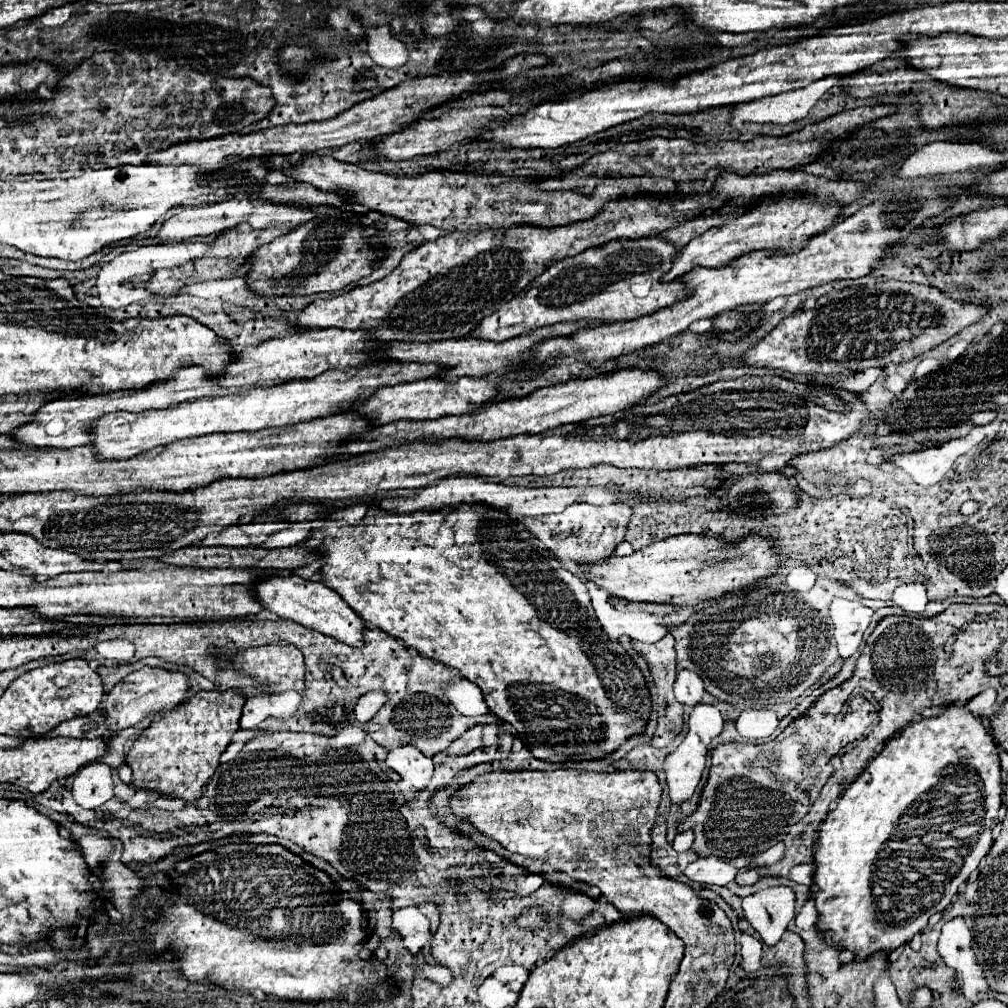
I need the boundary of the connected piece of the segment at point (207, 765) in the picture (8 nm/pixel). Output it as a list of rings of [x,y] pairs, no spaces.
[[[201,691],[175,711],[153,721],[131,745],[127,765],[133,771],[131,787],[155,791],[165,797],[191,803],[203,795],[203,787],[219,767],[219,757],[239,729],[245,697],[235,691]]]

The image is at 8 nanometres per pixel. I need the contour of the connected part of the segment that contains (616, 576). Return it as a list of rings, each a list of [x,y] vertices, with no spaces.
[[[679,535],[643,547],[629,557],[609,557],[603,561],[581,563],[581,567],[589,581],[613,597],[645,603],[697,605],[769,577],[777,569],[775,559],[777,551],[773,539],[751,535],[739,545],[723,547],[715,537]]]

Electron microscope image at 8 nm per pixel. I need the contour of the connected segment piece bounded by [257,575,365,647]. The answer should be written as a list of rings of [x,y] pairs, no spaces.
[[[277,575],[277,579],[265,579],[265,583],[257,583],[257,595],[261,599],[261,605],[273,613],[277,613],[283,619],[293,619],[313,631],[319,631],[323,635],[329,635],[333,639],[339,639],[345,645],[351,647],[363,647],[363,631],[365,621],[355,615],[355,611],[341,599],[337,591],[323,585],[321,581],[307,581],[299,575]]]

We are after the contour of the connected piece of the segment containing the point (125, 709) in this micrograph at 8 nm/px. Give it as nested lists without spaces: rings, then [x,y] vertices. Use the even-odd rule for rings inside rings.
[[[143,667],[141,671],[135,671],[125,677],[125,681],[117,683],[107,695],[103,695],[97,711],[93,711],[87,717],[75,717],[71,721],[61,723],[55,731],[49,735],[63,735],[63,737],[83,737],[83,739],[109,739],[113,733],[133,727],[141,719],[153,713],[161,713],[169,707],[179,705],[183,699],[191,697],[193,693],[187,689],[187,677],[179,671],[165,671],[165,669],[153,669],[153,667]]]

